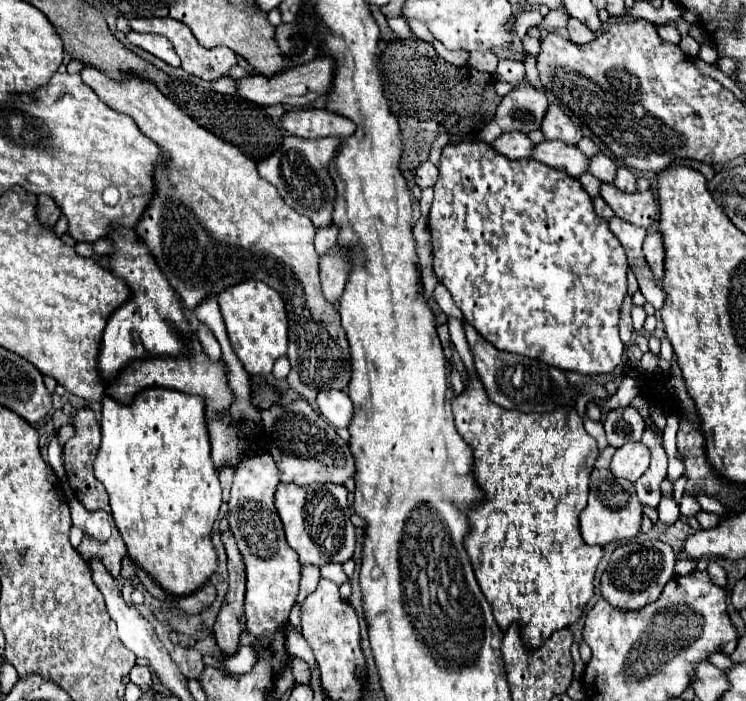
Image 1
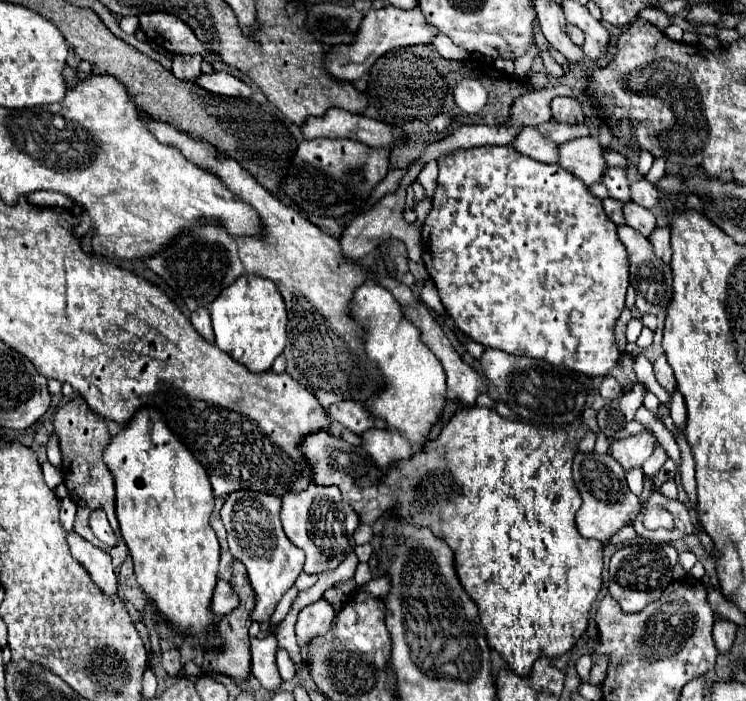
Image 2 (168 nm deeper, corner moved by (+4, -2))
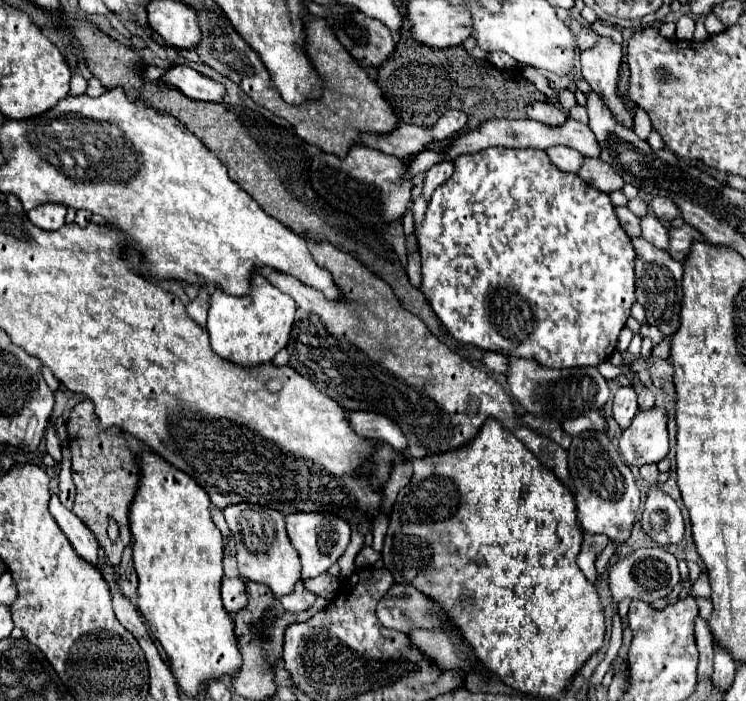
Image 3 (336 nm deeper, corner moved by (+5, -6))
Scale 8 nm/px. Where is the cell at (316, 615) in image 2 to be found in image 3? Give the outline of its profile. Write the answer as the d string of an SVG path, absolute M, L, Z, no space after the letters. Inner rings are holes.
M301 581L295 585L293 593L289 593L289 595L285 595L285 597L281 599L281 605L283 605L283 609L285 609L287 613L307 611L307 609L313 607L313 603L315 603L315 595L313 595L311 591L307 591L307 589L301 585Z

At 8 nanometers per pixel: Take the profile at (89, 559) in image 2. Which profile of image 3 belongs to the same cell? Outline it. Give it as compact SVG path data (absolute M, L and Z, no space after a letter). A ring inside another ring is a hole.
M51 495L49 501L49 511L53 515L53 519L57 521L57 525L61 527L61 531L67 535L69 543L73 545L75 553L79 557L83 557L87 563L101 567L101 557L99 557L99 543L95 539L95 535L87 529L87 525L73 513L69 511L57 495Z

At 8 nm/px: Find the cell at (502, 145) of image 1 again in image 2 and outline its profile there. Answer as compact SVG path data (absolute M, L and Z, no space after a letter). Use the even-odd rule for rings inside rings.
M534 127L522 129L520 137L512 143L520 153L542 161L542 163L558 163L558 143L542 137Z

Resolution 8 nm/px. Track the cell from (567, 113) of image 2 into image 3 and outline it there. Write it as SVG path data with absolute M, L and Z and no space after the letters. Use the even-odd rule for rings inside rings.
M569 89L561 91L557 99L559 99L559 105L561 105L561 109L563 109L563 111L567 111L567 113L569 113L569 111L571 111L571 109L577 105L577 101L575 101L575 95L573 95L573 91L569 91Z

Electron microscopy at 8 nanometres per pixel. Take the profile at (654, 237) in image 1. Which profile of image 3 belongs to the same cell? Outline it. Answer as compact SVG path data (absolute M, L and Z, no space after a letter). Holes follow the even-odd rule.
M687 223L683 227L679 227L679 229L677 227L669 227L669 249L667 249L667 253L675 261L681 261L683 263L685 255L689 253L689 247L691 247L691 241L693 239L703 241L705 237L699 231L695 231L693 227L689 227Z

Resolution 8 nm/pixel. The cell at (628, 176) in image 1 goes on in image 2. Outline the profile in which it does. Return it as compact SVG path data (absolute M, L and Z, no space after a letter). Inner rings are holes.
M640 179L640 181L632 183L630 191L632 191L632 201L646 207L646 209L652 209L660 201L658 189L652 183L648 183L646 179Z

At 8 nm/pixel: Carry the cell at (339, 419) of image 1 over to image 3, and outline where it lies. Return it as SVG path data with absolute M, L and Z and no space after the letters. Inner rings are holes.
M353 411L349 415L349 425L357 435L361 435L365 439L373 439L373 441L385 441L395 451L403 451L407 447L407 441L405 441L405 435L401 433L401 429L379 413Z

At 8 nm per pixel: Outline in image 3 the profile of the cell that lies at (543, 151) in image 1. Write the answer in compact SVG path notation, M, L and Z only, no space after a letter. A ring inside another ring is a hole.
M585 157L585 165L581 165L577 175L585 183L597 187L603 193L617 191L617 189L621 189L625 185L623 177L617 171L613 171L605 161L601 161L597 157Z

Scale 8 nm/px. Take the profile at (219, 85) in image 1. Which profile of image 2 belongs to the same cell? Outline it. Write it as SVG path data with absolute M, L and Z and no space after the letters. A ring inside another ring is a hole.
M172 55L172 73L178 79L194 81L194 77L200 73L200 55Z

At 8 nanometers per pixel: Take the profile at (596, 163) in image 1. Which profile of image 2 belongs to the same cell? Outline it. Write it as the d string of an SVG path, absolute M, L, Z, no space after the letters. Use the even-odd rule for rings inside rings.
M608 167L606 175L602 179L602 183L606 185L606 189L610 191L610 197L620 199L620 201L632 201L630 199L630 183L626 179L626 171L618 169L618 167Z

